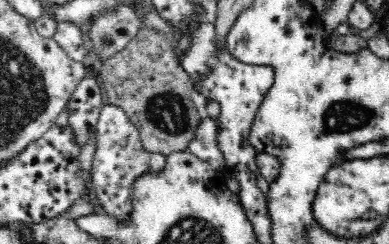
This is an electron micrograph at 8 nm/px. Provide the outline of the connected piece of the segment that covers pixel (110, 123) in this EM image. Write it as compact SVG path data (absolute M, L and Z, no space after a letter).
M108 103L102 107L96 130L93 166L89 174L92 192L101 211L112 216L119 224L130 224L134 204L134 182L144 174L158 174L166 168L167 157L151 154L142 149L140 135L130 117L119 106Z

